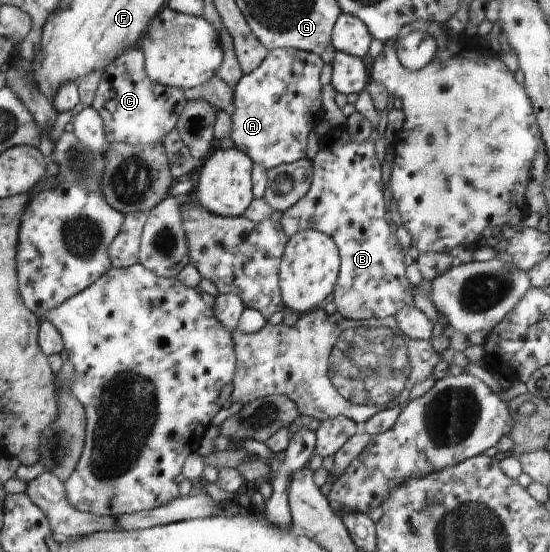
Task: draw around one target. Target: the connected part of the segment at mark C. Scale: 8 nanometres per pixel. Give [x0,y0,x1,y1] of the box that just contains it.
[92,49,187,145]

